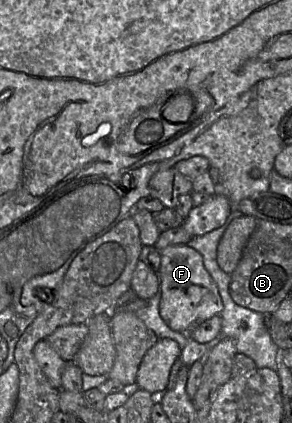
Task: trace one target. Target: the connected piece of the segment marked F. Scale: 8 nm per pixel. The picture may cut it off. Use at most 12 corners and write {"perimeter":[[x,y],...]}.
{"perimeter":[[161,253],[161,318],[189,334],[223,302],[202,255]]}

